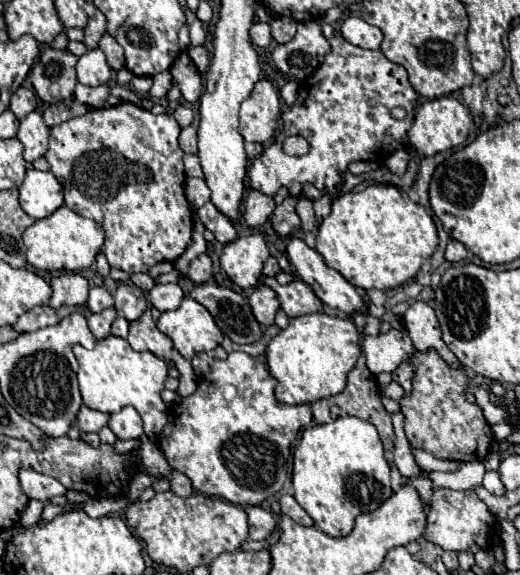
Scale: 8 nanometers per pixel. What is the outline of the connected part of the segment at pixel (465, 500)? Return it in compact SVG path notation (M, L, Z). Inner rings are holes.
M440 488L433 492L429 510L427 510L427 524L425 524L425 540L441 546L443 550L485 550L489 548L489 536L493 534L495 520L487 506L477 498L473 490L455 491Z

